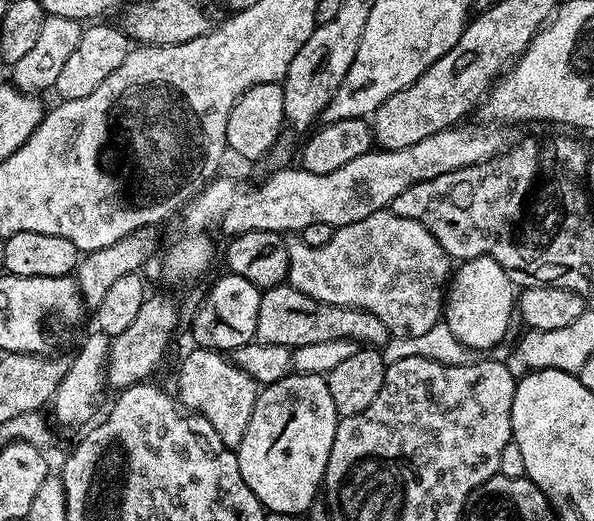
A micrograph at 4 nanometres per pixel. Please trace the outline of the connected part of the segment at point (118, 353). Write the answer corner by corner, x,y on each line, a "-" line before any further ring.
166,294
149,295
142,302
142,310
138,310
138,318
122,330
111,341
111,352
108,355
106,380
116,390
123,390
132,384
138,384
149,379
148,376
160,364
172,334
178,324
178,308
175,302

